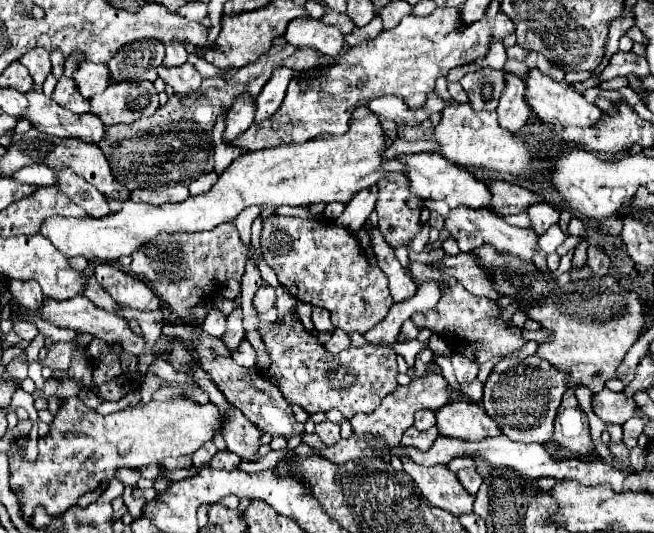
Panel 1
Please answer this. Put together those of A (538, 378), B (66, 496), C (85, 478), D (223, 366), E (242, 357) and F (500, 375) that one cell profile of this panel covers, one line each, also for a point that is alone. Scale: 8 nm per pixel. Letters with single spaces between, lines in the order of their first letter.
A F
B C
D
E

